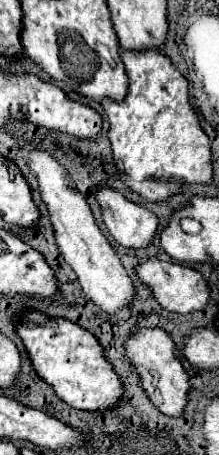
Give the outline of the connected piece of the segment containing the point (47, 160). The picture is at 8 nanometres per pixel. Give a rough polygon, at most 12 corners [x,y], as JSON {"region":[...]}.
{"region":[[46,151],[28,165],[56,243],[82,291],[108,315],[136,285],[86,195]]}

